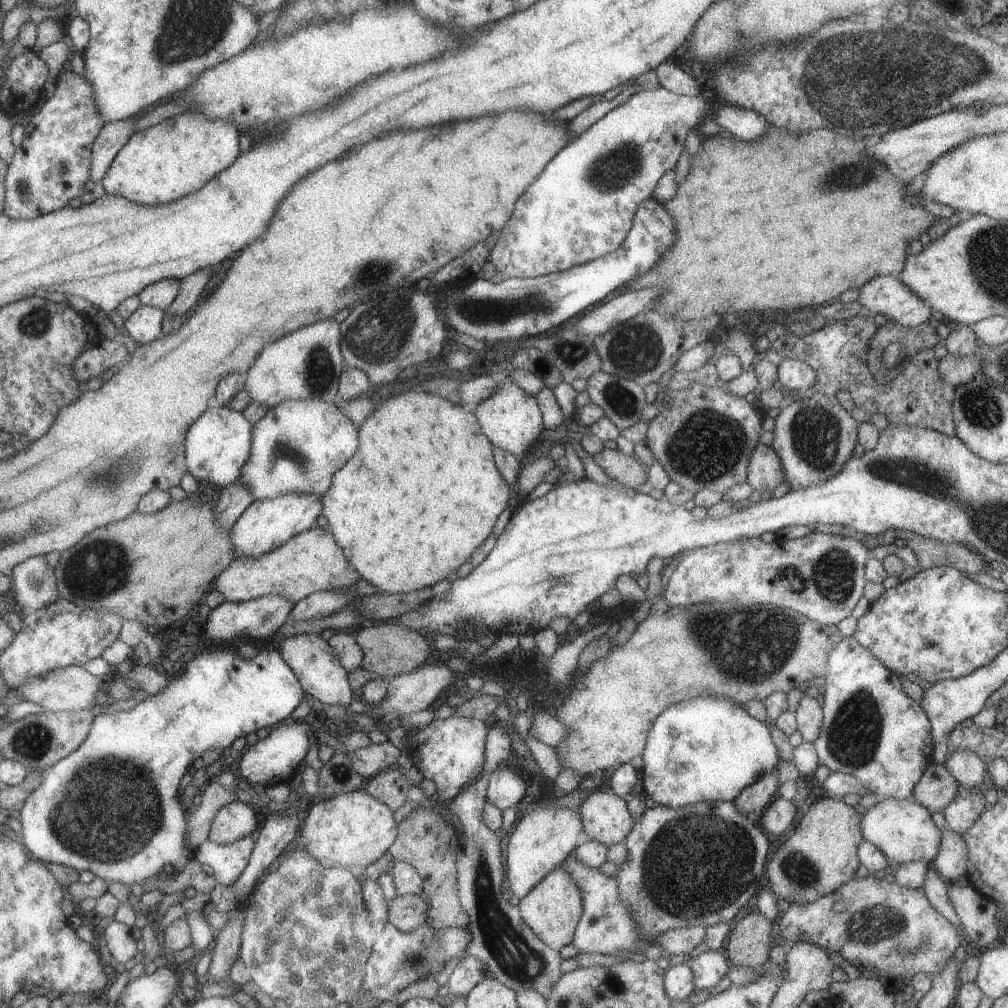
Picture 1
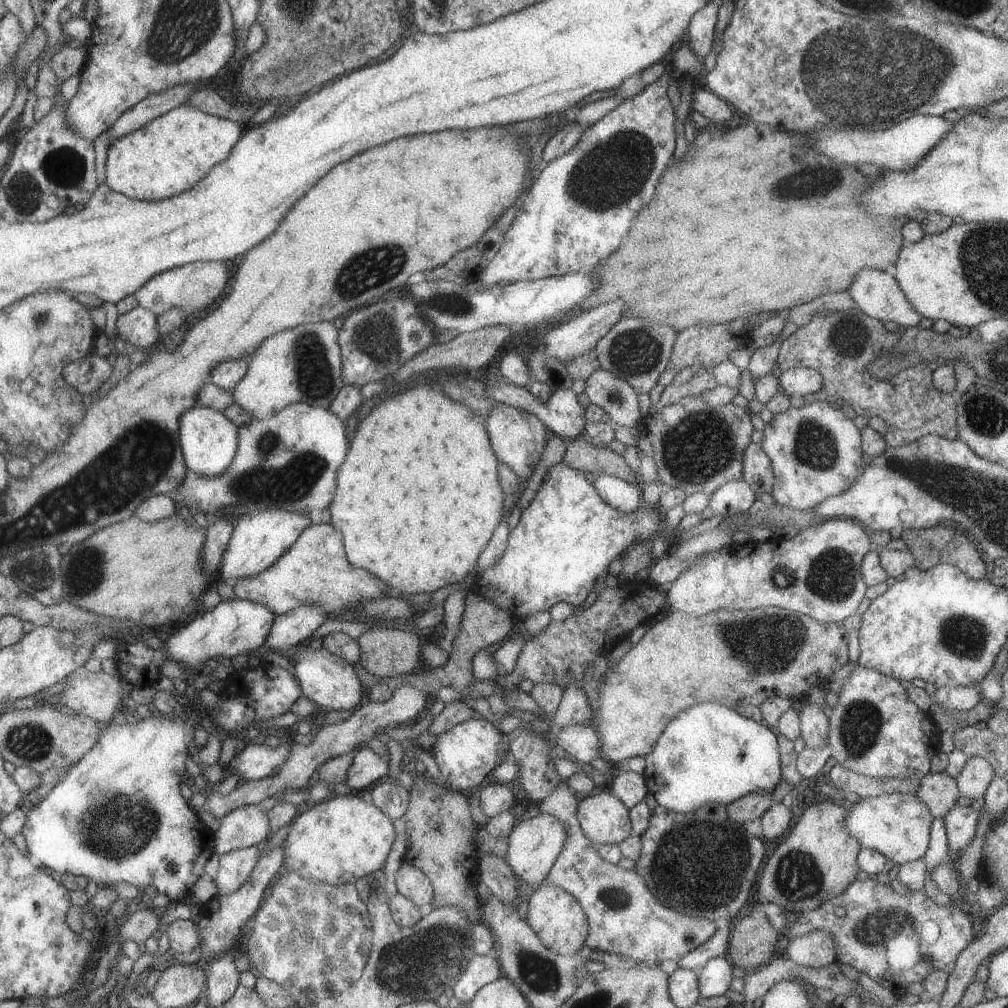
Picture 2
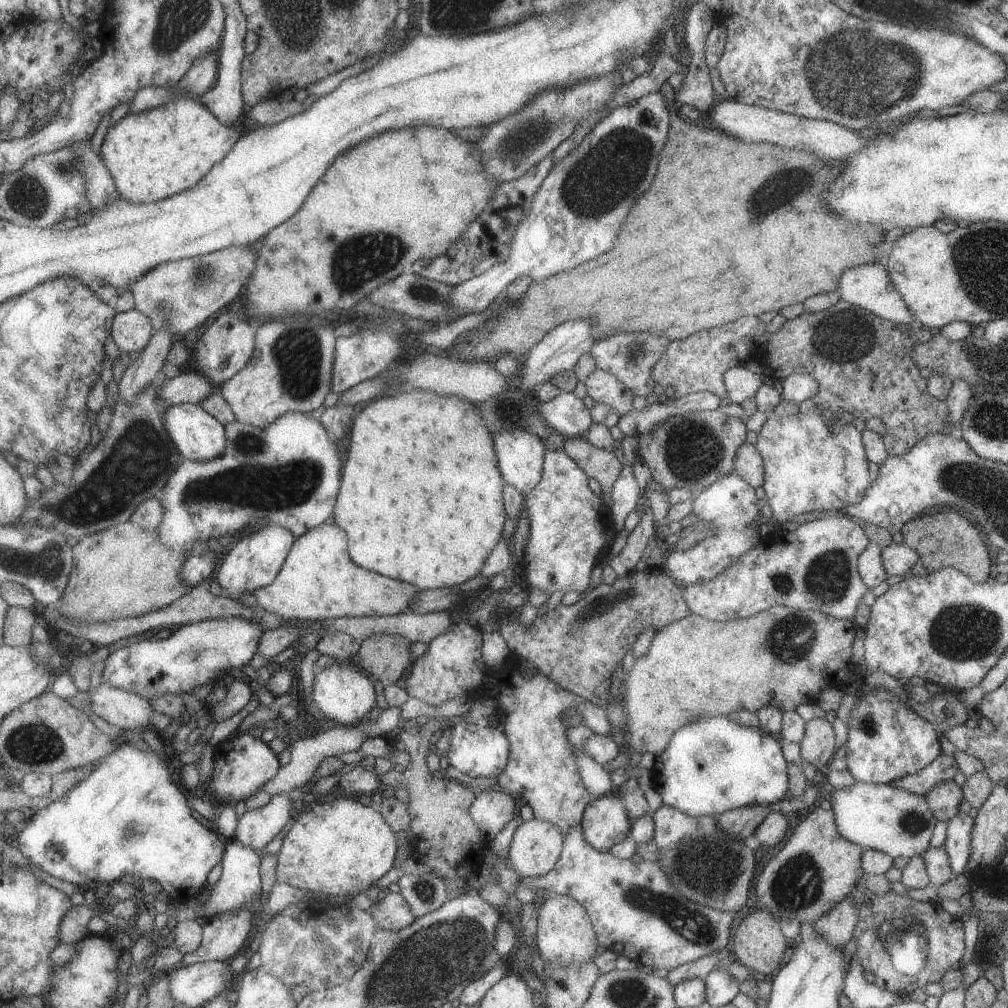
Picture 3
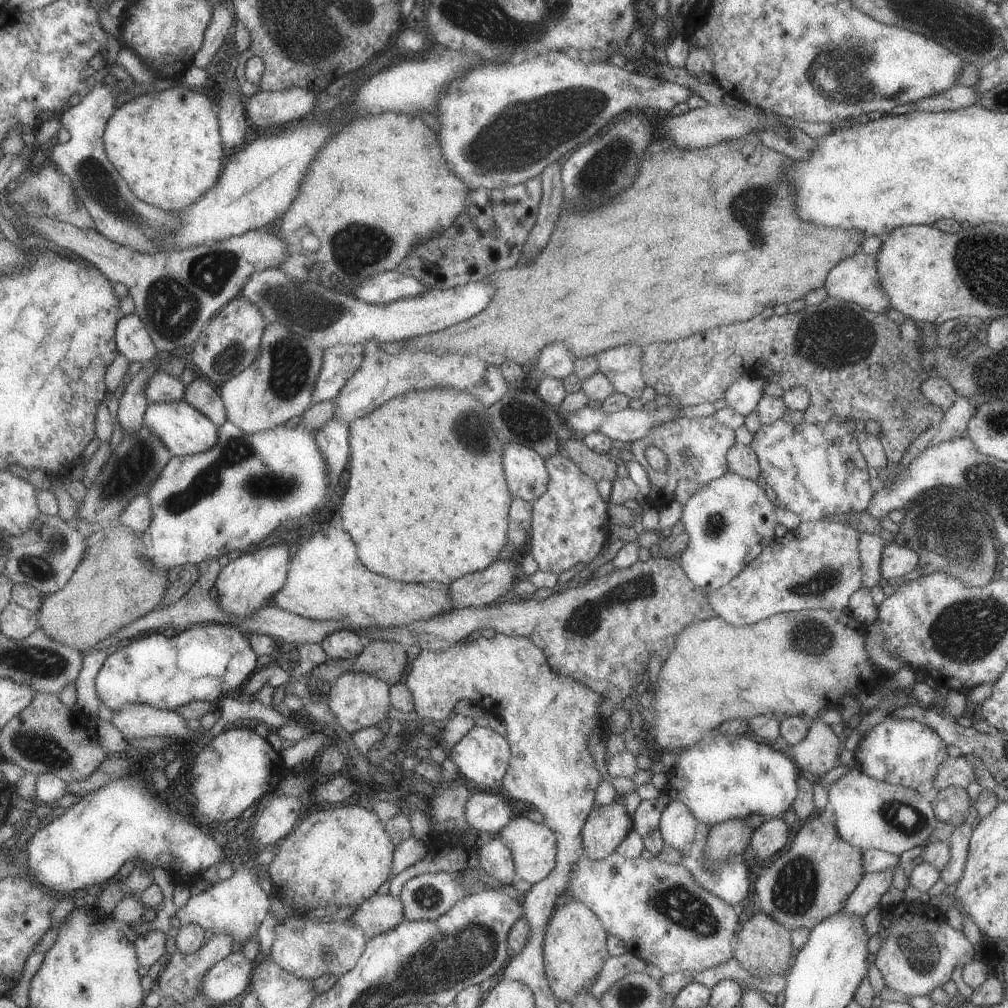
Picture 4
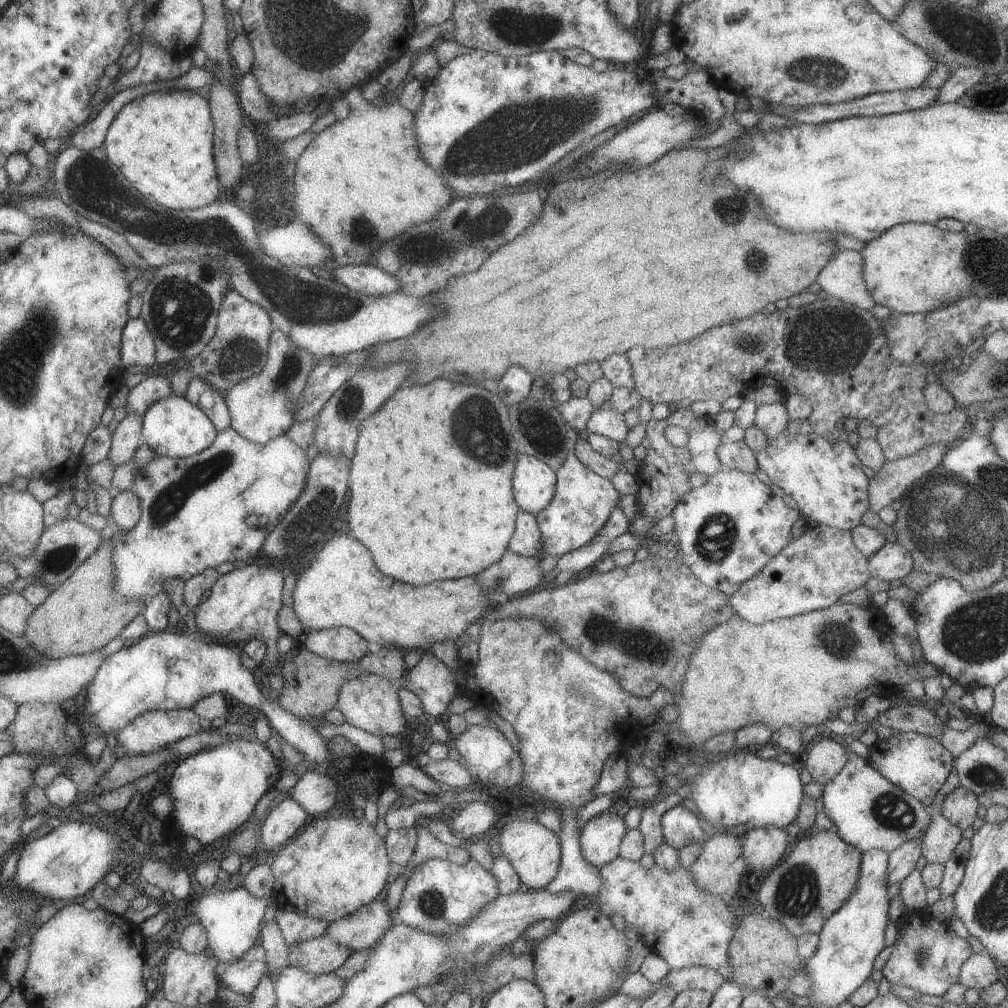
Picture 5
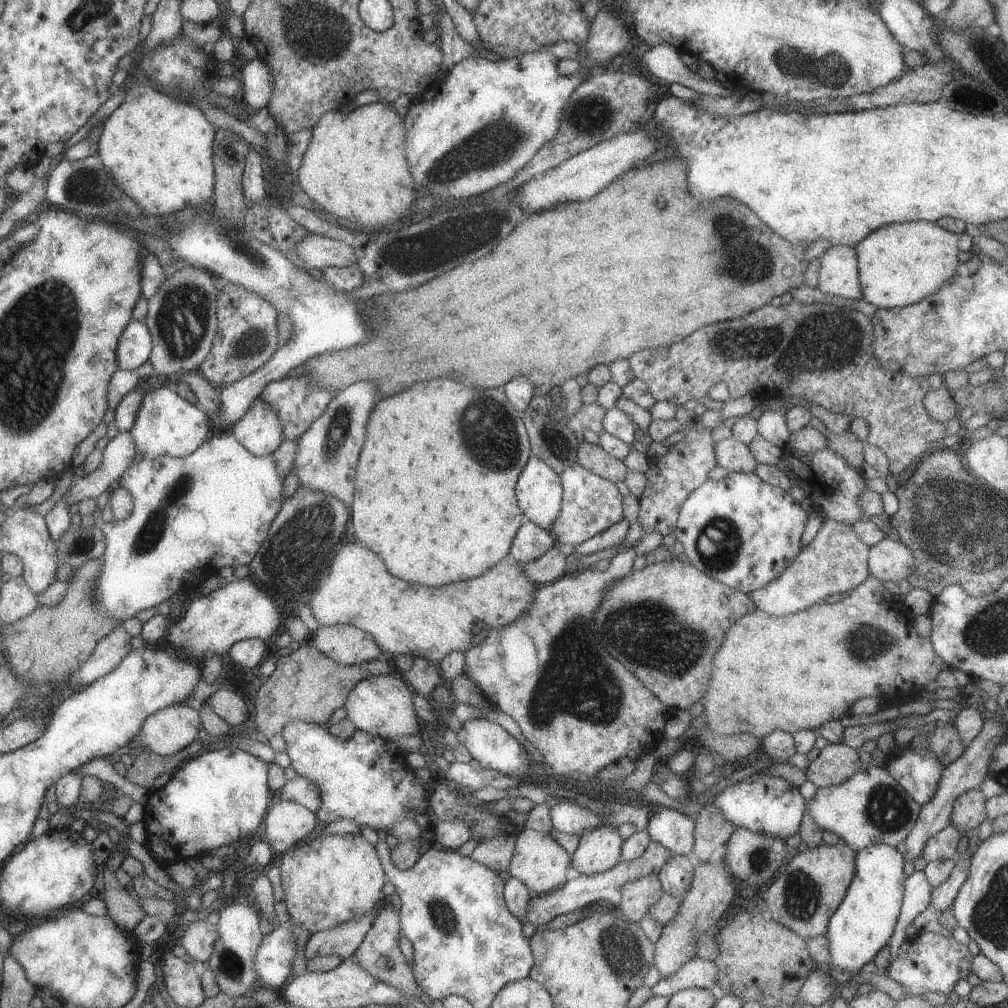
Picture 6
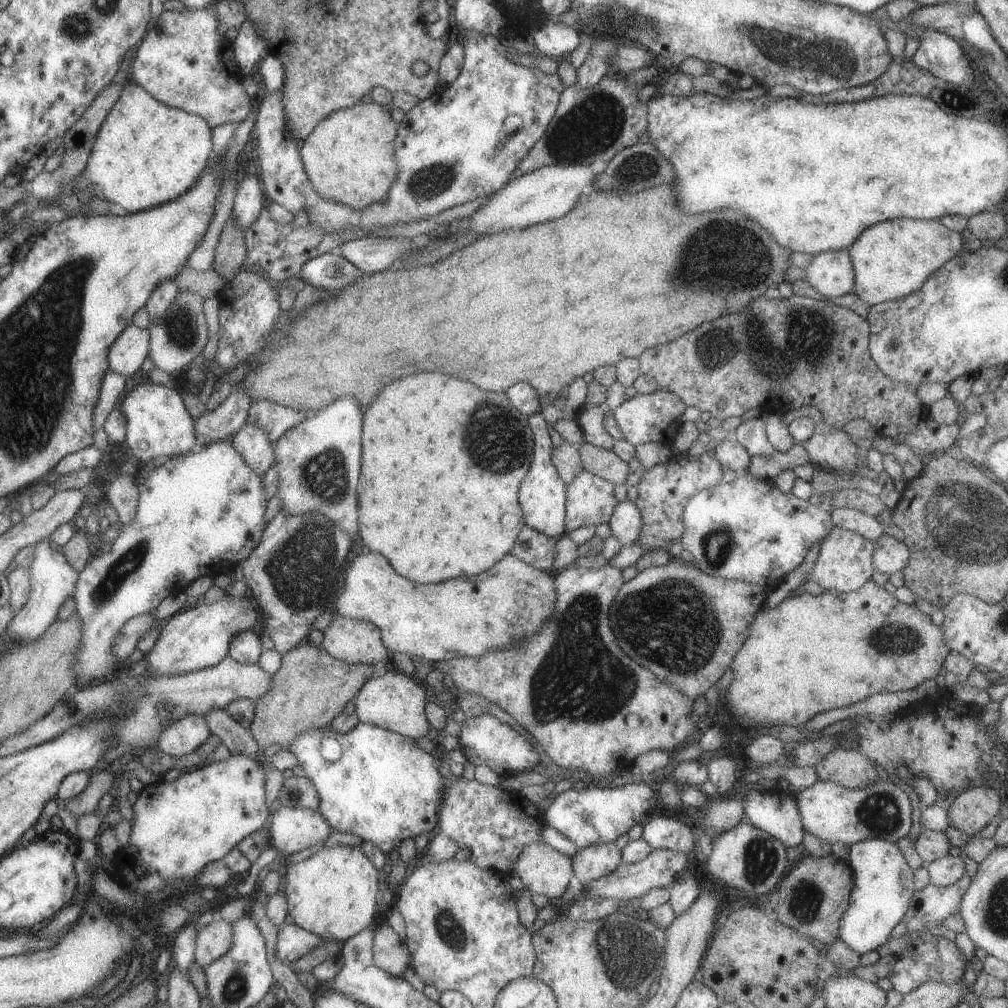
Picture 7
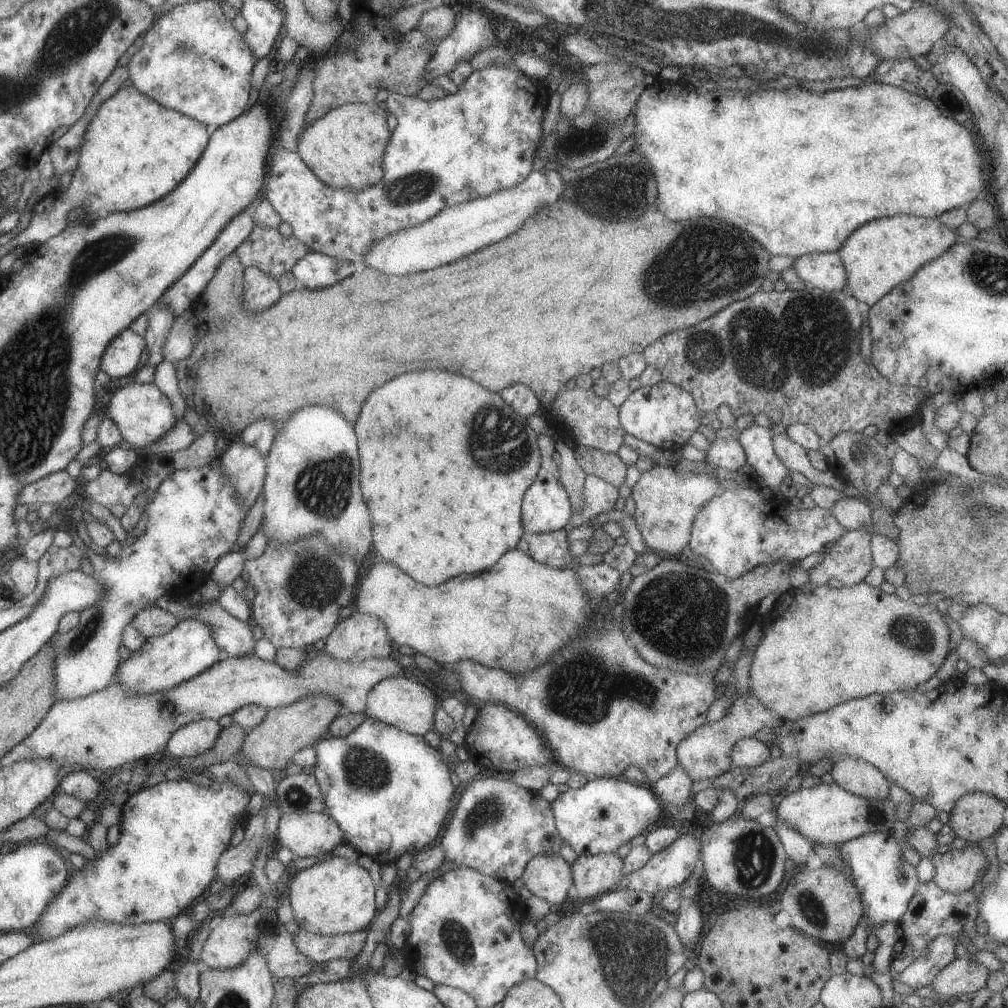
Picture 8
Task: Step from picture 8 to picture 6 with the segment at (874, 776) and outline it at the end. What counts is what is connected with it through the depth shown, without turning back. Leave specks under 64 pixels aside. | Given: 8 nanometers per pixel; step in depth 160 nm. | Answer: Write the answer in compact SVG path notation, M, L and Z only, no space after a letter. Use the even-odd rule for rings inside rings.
M841 743L825 744L804 770L806 780L816 787L841 784L860 768L857 751Z

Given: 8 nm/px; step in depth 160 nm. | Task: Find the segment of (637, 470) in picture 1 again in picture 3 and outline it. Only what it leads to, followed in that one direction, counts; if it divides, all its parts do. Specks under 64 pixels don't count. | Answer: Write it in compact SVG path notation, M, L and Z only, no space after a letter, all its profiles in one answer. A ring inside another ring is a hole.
M581 437L565 438L562 450L588 478L601 485L602 496L610 497L612 485L622 470L622 462L612 451L595 448Z

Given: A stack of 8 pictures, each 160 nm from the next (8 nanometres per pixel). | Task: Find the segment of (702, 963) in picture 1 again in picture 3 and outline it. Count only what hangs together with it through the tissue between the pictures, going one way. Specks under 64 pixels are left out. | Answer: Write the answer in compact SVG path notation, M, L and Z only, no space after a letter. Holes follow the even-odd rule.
M713 968L702 982L706 1002L713 1007L728 1004L739 993L738 981L723 968Z

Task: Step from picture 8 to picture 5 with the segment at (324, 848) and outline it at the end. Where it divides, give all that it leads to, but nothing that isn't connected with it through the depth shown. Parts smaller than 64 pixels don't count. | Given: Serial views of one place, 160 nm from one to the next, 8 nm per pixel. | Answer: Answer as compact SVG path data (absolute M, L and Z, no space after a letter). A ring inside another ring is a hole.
M289 796L273 807L260 828L261 854L279 851L299 828L305 826L306 816L305 810Z

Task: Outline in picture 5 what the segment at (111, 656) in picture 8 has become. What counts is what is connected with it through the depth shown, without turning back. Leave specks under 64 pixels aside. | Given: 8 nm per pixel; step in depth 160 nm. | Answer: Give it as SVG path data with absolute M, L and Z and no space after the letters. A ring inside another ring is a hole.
M225 428L221 432L216 433L215 440L207 448L201 450L193 456L183 458L171 458L157 456L151 462L139 466L133 474L133 494L139 498L139 508L141 508L141 518L139 522L131 528L131 530L121 532L109 532L108 537L113 546L112 568L113 568L113 582L112 587L117 594L120 595L125 601L132 599L133 601L140 601L142 605L149 602L152 596L163 591L163 581L167 578L179 578L183 582L187 582L188 578L193 575L199 574L205 569L214 569L223 562L235 562L236 560L251 562L258 560L257 550L261 548L262 542L265 537L273 530L277 521L297 502L297 496L301 494L301 490L305 490L305 478L307 478L307 469L309 470L309 462L305 454L305 448L299 448L299 444L293 444L285 434L279 434L275 438L269 438L265 444L253 444L243 440L233 428Z

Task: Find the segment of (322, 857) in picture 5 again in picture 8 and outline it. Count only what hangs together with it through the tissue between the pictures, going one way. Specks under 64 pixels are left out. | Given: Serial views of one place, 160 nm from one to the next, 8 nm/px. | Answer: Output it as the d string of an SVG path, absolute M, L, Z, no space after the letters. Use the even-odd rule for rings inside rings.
M337 856L329 857L291 875L289 907L297 927L311 934L335 936L368 929L377 912L374 902L375 888L369 872L356 861Z

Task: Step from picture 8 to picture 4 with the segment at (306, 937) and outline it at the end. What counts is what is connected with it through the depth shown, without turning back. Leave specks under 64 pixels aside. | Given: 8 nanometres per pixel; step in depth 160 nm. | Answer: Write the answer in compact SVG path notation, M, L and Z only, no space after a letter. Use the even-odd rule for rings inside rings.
M237 948L205 970L199 990L211 1004L222 1005L249 990L253 963Z

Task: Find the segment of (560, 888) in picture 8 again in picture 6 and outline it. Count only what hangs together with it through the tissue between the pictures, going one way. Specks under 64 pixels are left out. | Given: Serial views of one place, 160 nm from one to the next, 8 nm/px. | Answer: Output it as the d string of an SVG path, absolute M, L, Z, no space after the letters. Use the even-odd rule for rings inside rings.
M526 828L516 832L515 836L513 854L507 870L511 877L537 893L548 893L565 884L565 870L570 863L570 854L559 846L560 844L551 839L547 833Z

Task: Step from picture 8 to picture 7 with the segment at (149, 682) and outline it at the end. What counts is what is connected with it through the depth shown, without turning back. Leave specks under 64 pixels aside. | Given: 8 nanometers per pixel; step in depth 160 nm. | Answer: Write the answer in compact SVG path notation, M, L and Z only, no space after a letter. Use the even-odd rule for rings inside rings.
M223 595L216 602L201 601L195 608L179 610L169 620L159 626L158 637L151 650L143 655L150 675L153 677L171 677L215 666L228 655L228 644L233 635L245 629L251 629L261 619L261 614L253 610L248 596L235 598Z

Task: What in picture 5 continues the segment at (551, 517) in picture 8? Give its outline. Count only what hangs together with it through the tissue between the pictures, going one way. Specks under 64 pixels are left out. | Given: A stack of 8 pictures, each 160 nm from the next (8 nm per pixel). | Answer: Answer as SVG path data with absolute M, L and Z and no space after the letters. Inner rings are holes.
M517 454L511 478L514 501L520 510L535 515L555 494L554 471L531 456Z

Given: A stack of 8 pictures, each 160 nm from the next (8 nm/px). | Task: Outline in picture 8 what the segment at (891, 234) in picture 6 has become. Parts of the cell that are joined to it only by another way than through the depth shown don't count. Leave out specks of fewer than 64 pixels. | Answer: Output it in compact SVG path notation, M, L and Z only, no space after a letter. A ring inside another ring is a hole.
M891 216L879 218L859 226L849 234L837 251L845 268L846 285L855 298L865 308L871 307L892 290L913 278L921 266L941 256L949 246L955 244L955 234L936 220L919 216Z

